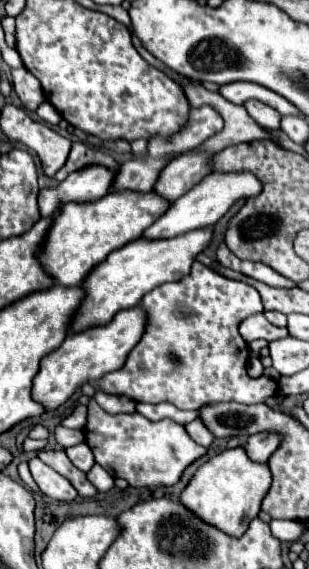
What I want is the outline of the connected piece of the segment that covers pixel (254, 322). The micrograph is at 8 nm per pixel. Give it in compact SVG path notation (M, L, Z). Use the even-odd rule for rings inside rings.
M254 314L240 324L240 334L246 342L254 342L258 338L272 342L272 340L278 340L278 338L286 338L289 332L286 328L276 328L274 324L270 324L264 318L264 314Z

